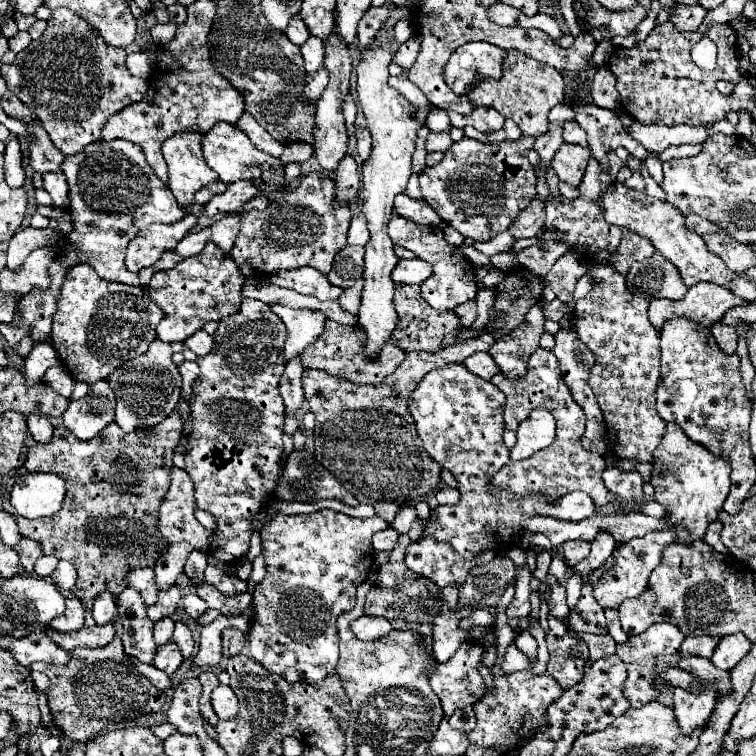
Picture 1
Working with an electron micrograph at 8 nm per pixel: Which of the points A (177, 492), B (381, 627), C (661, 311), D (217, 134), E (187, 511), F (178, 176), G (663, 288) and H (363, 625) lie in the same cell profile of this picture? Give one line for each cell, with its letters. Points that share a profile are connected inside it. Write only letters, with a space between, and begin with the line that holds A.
A E
B H
C
D
F
G

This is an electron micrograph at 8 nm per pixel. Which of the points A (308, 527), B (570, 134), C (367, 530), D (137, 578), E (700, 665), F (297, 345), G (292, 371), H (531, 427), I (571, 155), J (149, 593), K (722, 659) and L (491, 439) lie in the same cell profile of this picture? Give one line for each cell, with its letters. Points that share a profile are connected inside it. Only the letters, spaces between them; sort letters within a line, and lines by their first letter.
A C
B
D J
E
F
G
H
I
K
L

